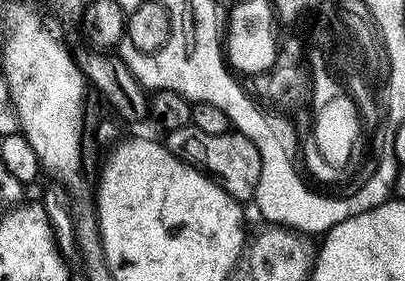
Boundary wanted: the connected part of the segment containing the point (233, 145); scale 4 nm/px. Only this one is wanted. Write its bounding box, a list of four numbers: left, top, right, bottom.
[165,125,261,204]

